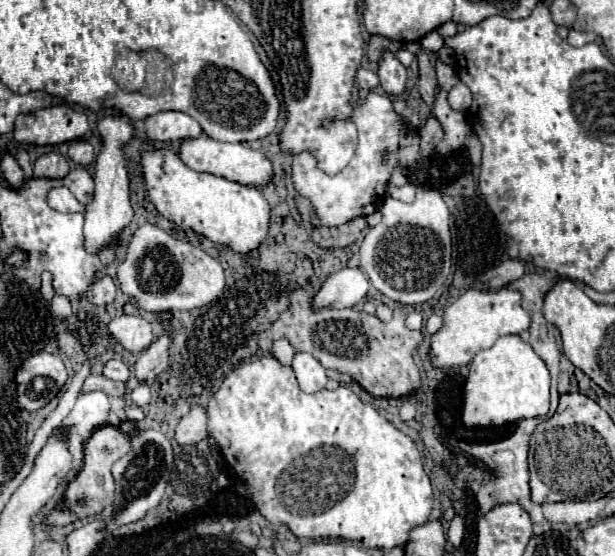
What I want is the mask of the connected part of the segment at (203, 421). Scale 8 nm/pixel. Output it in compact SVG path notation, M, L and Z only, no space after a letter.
M195 405L179 421L179 425L175 429L175 441L179 445L197 445L203 439L209 439L209 435L207 435L207 411L203 407Z

